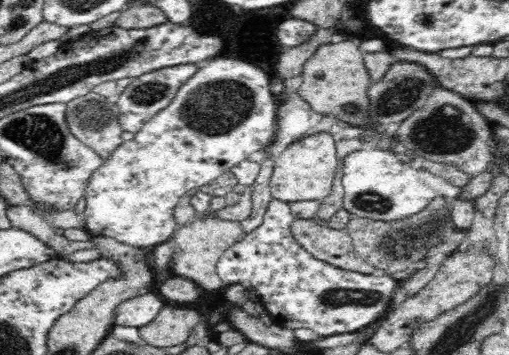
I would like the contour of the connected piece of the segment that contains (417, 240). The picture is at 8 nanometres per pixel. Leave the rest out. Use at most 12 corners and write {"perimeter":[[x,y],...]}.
{"perimeter":[[448,197],[404,219],[352,217],[352,246],[377,273],[404,271],[444,241]]}

